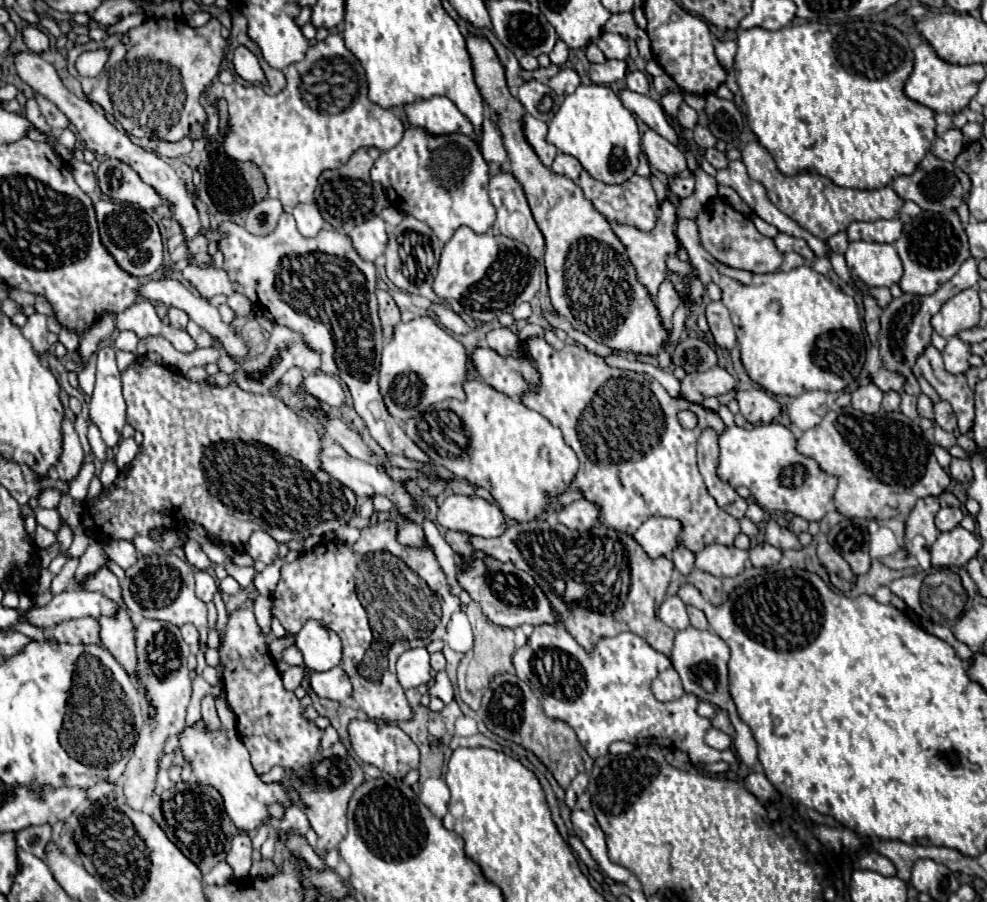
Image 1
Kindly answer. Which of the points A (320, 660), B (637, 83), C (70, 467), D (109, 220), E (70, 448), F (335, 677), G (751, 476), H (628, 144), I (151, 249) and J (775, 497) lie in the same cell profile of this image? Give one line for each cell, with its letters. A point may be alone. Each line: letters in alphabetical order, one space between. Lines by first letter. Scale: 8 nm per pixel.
A
B
C E
D I
F
G J
H

